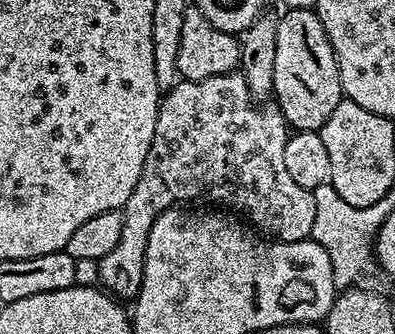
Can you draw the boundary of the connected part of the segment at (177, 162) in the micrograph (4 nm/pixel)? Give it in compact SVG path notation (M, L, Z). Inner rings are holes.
M239 70L222 73L218 77L206 77L202 81L180 79L166 92L163 98L161 98L158 121L154 125L154 141L150 145L150 153L146 153L146 165L142 165L142 177L138 181L138 185L134 185L134 193L130 193L126 205L122 208L124 213L122 219L122 237L118 241L118 245L114 245L114 249L110 253L106 253L106 257L102 257L94 267L94 270L100 274L100 280L98 280L99 286L103 288L107 294L120 301L125 301L124 299L128 299L128 301L135 300L142 285L144 262L146 261L146 245L150 237L150 229L154 229L154 221L166 209L177 205L192 205L188 203L194 202L195 199L205 199L205 201L208 202L205 204L215 205L220 209L227 209L229 212L243 217L257 232L263 233L265 236L273 239L302 241L313 234L312 230L316 227L316 199L312 195L315 194L313 194L309 188L297 185L295 181L290 178L290 173L286 169L286 141L290 134L288 122L284 120L284 114L281 113L279 107L272 105L269 106L269 111L259 111L254 104L256 103L254 102L252 93L250 89L247 88L246 81L243 79Z

